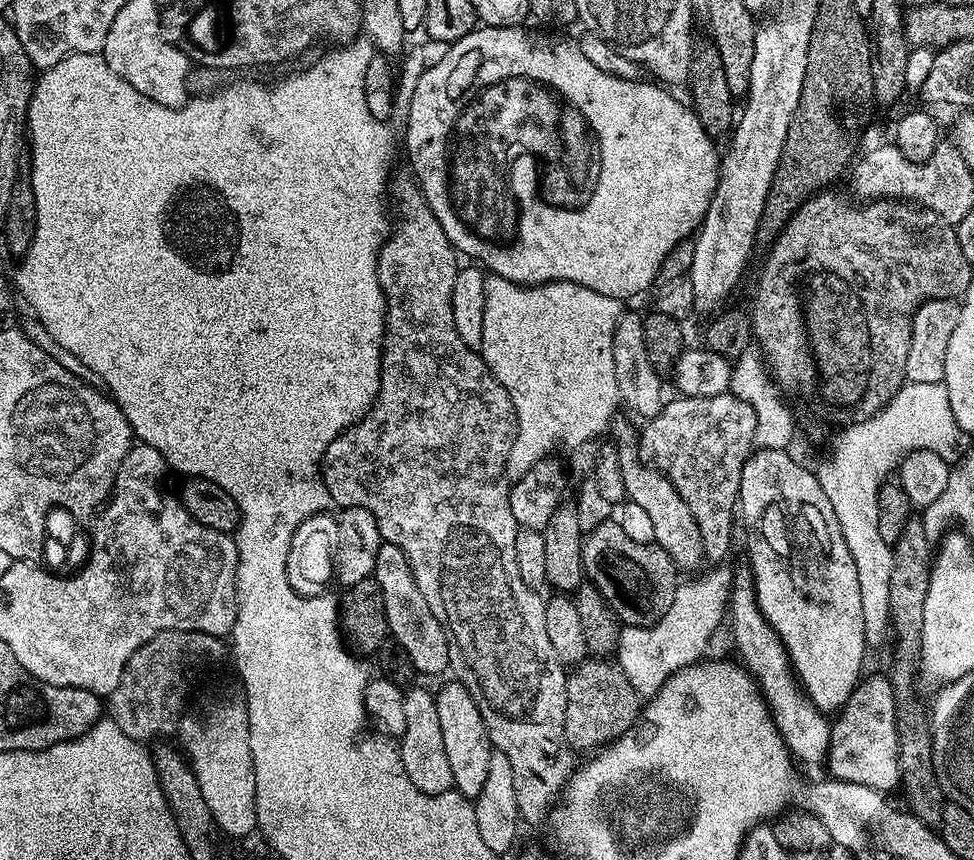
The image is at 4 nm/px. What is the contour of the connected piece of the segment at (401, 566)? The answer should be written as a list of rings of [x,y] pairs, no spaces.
[[[381,543],[376,559],[374,579],[382,590],[382,602],[386,610],[386,622],[391,639],[400,645],[410,658],[417,673],[423,676],[436,676],[439,672],[447,673],[448,634],[441,617],[433,612],[431,604],[426,602],[424,592],[418,590],[410,562],[398,546]]]

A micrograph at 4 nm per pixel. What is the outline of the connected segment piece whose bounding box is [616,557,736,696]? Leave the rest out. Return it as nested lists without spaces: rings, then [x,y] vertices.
[[[728,557],[719,561],[708,577],[681,583],[675,592],[670,610],[658,623],[650,627],[625,625],[619,636],[616,662],[627,680],[644,696],[653,696],[669,677],[690,664],[697,663],[704,655],[706,644],[719,626],[731,599],[735,565]]]

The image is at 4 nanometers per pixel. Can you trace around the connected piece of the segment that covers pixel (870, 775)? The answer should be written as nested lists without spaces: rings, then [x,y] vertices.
[[[883,671],[873,676],[865,675],[835,719],[830,724],[832,733],[826,761],[827,775],[833,780],[873,792],[892,794],[895,788],[899,789],[899,734],[896,732],[894,688],[889,677]]]

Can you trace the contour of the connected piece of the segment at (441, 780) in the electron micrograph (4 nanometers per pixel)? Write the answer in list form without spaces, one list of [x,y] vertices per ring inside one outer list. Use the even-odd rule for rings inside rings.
[[[412,686],[404,693],[406,706],[406,730],[398,738],[402,766],[418,790],[431,796],[442,796],[453,791],[450,761],[446,759],[446,749],[442,743],[442,725],[438,723],[436,697],[424,688]]]

